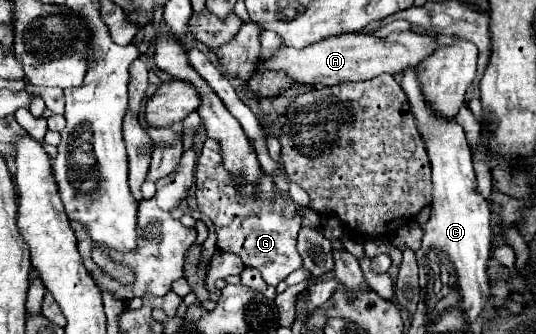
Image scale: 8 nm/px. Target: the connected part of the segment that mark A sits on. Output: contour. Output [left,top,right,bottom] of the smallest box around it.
[265,32,437,84]

